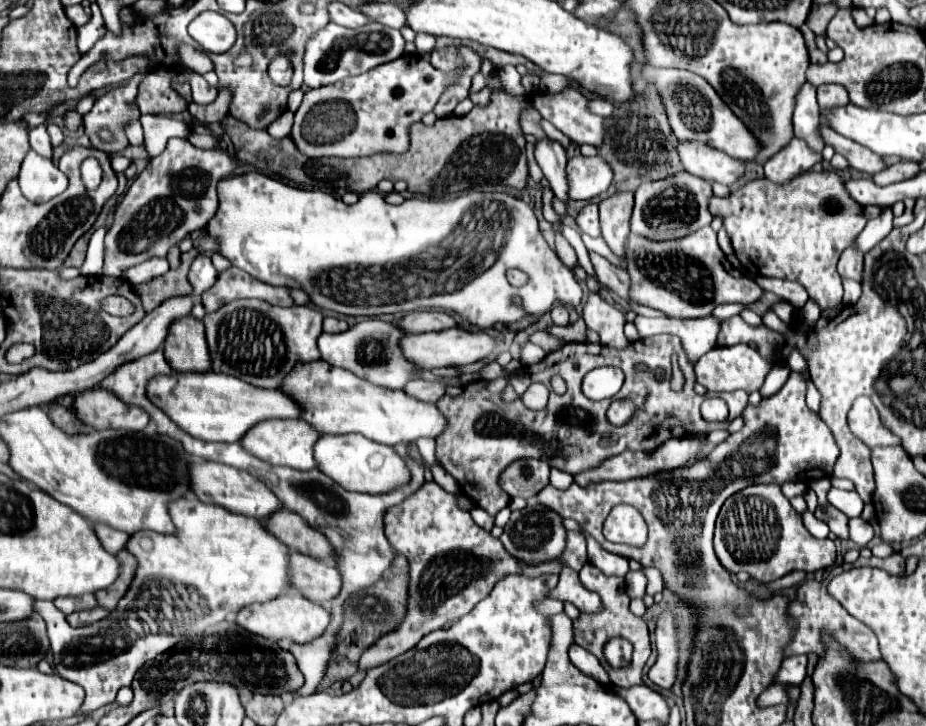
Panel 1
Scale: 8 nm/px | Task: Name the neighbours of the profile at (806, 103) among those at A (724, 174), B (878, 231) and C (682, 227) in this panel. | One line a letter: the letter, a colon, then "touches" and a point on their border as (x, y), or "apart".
A: apart
B: apart
C: apart

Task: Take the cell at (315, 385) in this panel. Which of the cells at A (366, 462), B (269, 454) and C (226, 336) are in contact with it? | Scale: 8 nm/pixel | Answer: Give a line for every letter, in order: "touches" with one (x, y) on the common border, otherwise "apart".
A: touches (358, 433)
B: touches (309, 424)
C: touches (294, 368)

